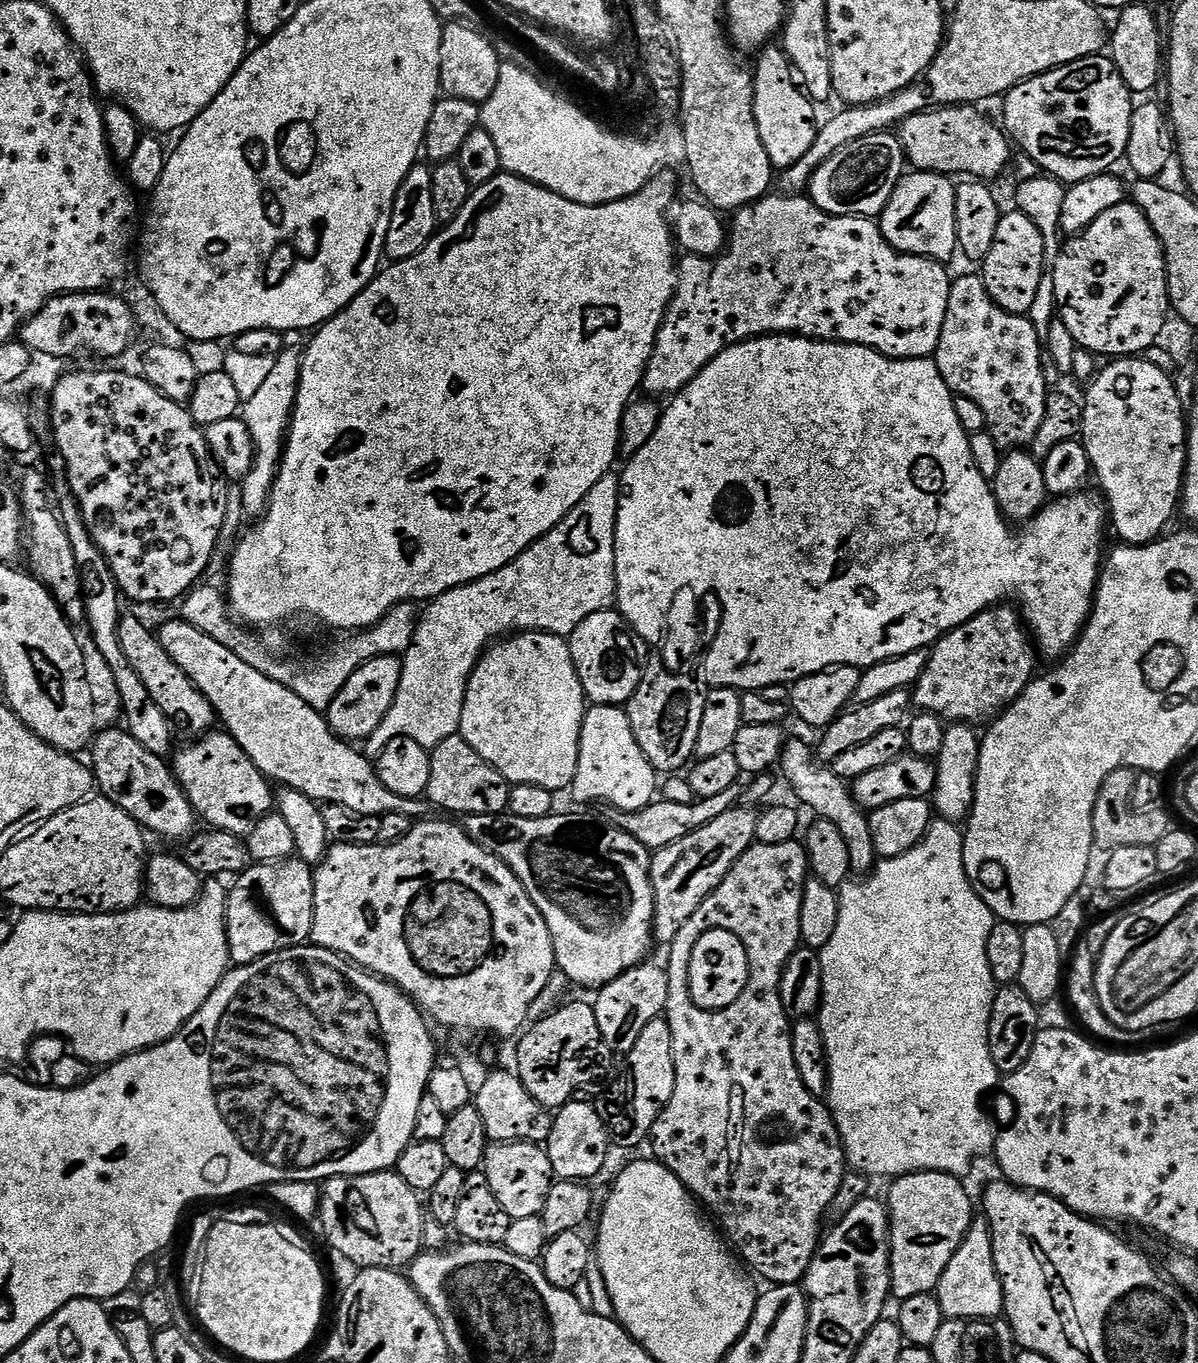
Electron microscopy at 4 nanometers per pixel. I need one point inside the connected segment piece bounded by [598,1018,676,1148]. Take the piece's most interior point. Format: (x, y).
(629, 1110)

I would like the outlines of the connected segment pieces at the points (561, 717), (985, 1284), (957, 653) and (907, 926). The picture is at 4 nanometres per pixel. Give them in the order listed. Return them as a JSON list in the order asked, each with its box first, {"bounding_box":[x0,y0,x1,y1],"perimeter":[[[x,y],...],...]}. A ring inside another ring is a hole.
[{"bounding_box":[458,632,588,794],"perimeter":[[[549,632],[515,633],[487,649],[476,664],[468,679],[458,732],[511,785],[542,786],[554,794],[567,791],[577,773],[581,726],[587,709],[588,699],[577,676],[567,639]]]},{"bounding_box":[934,1214,1004,1320],"perimeter":[[[983,1214],[973,1219],[962,1246],[958,1246],[954,1258],[950,1258],[950,1266],[946,1266],[934,1294],[949,1320],[990,1320],[1003,1313],[1004,1291],[994,1266],[992,1231]]]},{"bounding_box":[914,607,1038,726],"perimeter":[[[1015,607],[987,608],[984,612],[979,612],[970,622],[958,626],[952,632],[947,632],[936,641],[928,653],[926,670],[916,679],[914,685],[916,704],[924,711],[921,713],[931,714],[945,722],[967,722],[973,726],[991,722],[1000,713],[1005,712],[1033,683],[1037,675],[1036,656],[1038,657],[1037,649],[1030,639],[1021,613]]]},{"bounding_box":[818,818,1002,1178],"perimeter":[[[943,818],[933,819],[932,825],[928,827],[928,832],[922,838],[922,842],[918,846],[914,846],[910,850],[906,850],[906,854],[898,854],[889,860],[881,859],[871,872],[867,873],[863,878],[852,878],[847,881],[839,889],[840,897],[840,913],[838,914],[838,926],[834,926],[834,935],[830,938],[830,942],[826,942],[824,948],[819,949],[820,961],[822,962],[822,998],[820,999],[820,1011],[818,1013],[818,1023],[820,1025],[820,1033],[824,1039],[824,1049],[828,1058],[828,1090],[826,1093],[826,1103],[831,1111],[832,1117],[836,1119],[836,1128],[840,1132],[840,1141],[844,1143],[844,1151],[846,1153],[846,1164],[849,1169],[855,1170],[857,1173],[863,1173],[869,1178],[876,1176],[888,1176],[887,1178],[895,1178],[897,1176],[905,1176],[911,1172],[945,1172],[951,1176],[961,1178],[967,1177],[967,1172],[971,1170],[972,1163],[979,1156],[984,1156],[993,1151],[996,1146],[997,1129],[992,1129],[992,1124],[988,1121],[988,1116],[984,1113],[984,1108],[980,1103],[984,1100],[984,1095],[991,1090],[992,1087],[999,1085],[1002,1080],[1002,1074],[994,1066],[994,1058],[990,1054],[990,1014],[994,1006],[994,998],[998,991],[998,985],[994,974],[990,970],[990,958],[986,958],[986,942],[990,942],[990,930],[994,923],[992,911],[988,909],[988,904],[983,895],[978,891],[977,885],[966,874],[966,866],[964,865],[964,832],[961,831],[953,821]]]}]

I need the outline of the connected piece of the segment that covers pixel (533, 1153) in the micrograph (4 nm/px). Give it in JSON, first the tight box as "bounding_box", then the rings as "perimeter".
{"bounding_box":[482,1142,554,1220],"perimeter":[[[530,1142],[489,1143],[484,1151],[482,1171],[490,1190],[494,1192],[499,1205],[510,1220],[538,1216],[546,1206],[546,1198],[554,1183],[554,1173],[547,1147]]]}

